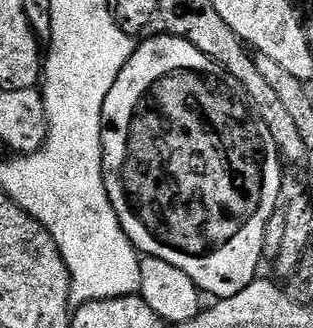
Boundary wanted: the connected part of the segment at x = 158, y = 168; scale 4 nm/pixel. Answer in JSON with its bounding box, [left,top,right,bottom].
[101,33,283,299]

